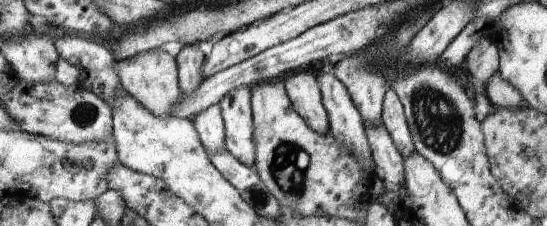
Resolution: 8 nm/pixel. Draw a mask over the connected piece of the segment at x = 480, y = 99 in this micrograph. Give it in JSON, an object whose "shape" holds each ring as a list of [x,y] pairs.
{"shape":[[[480,38],[475,45],[471,45],[465,61],[466,71],[474,85],[475,105],[478,107],[478,122],[481,123],[493,110],[486,99],[485,84],[490,76],[498,73],[499,59],[495,42],[491,39]]]}

